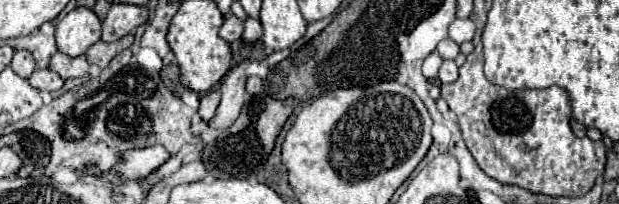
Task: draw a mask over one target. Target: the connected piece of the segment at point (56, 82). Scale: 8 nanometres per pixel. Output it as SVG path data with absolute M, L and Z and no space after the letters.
M36 69L28 81L32 87L36 87L40 91L60 91L60 87L64 85L60 75L50 69Z

